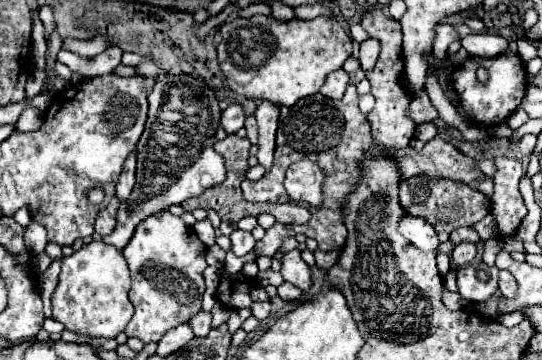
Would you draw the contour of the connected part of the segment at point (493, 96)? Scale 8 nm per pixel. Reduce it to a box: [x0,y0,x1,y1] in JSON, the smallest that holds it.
[452,51,526,125]

